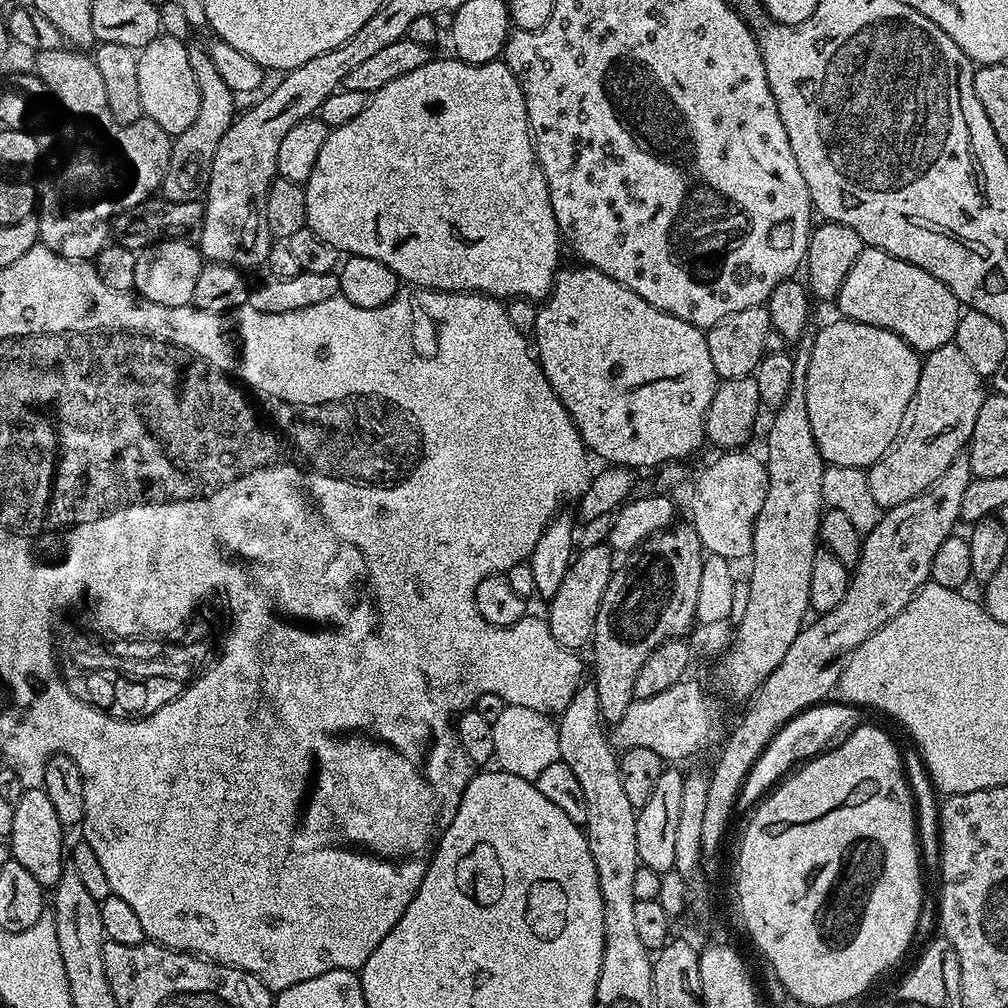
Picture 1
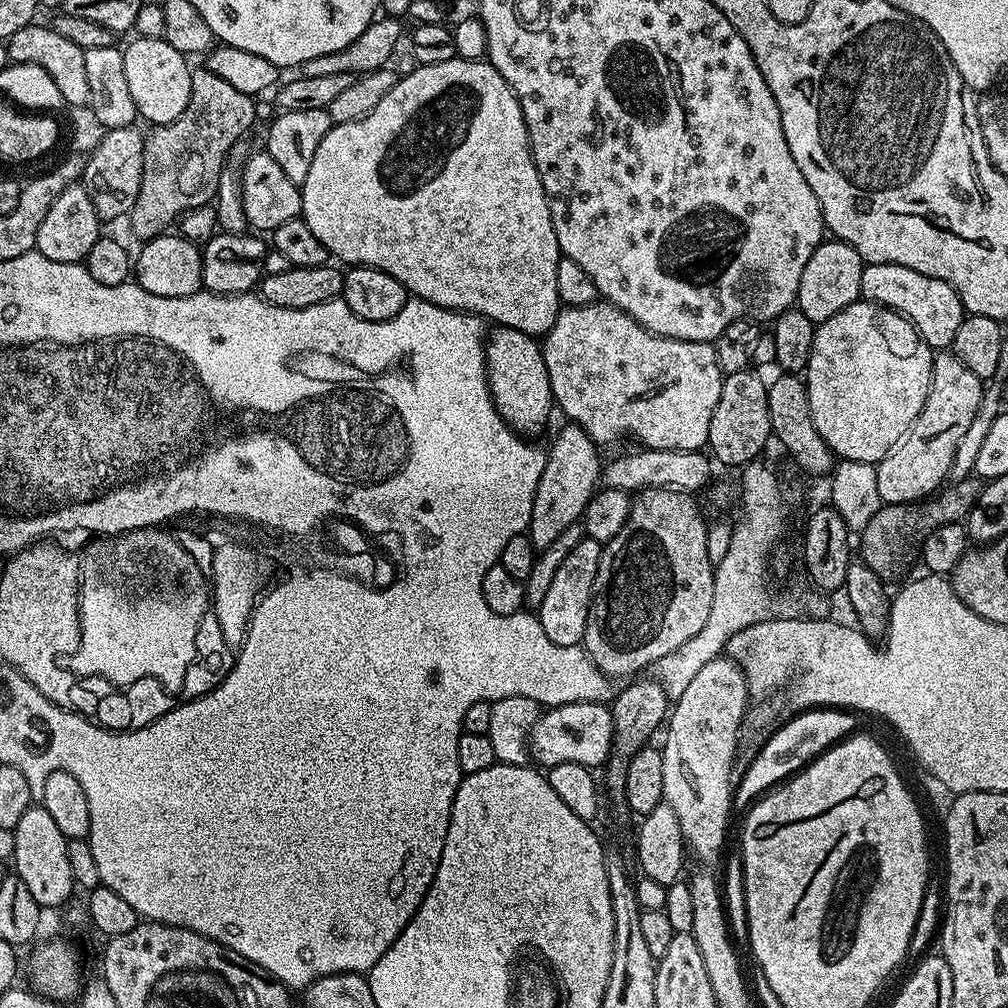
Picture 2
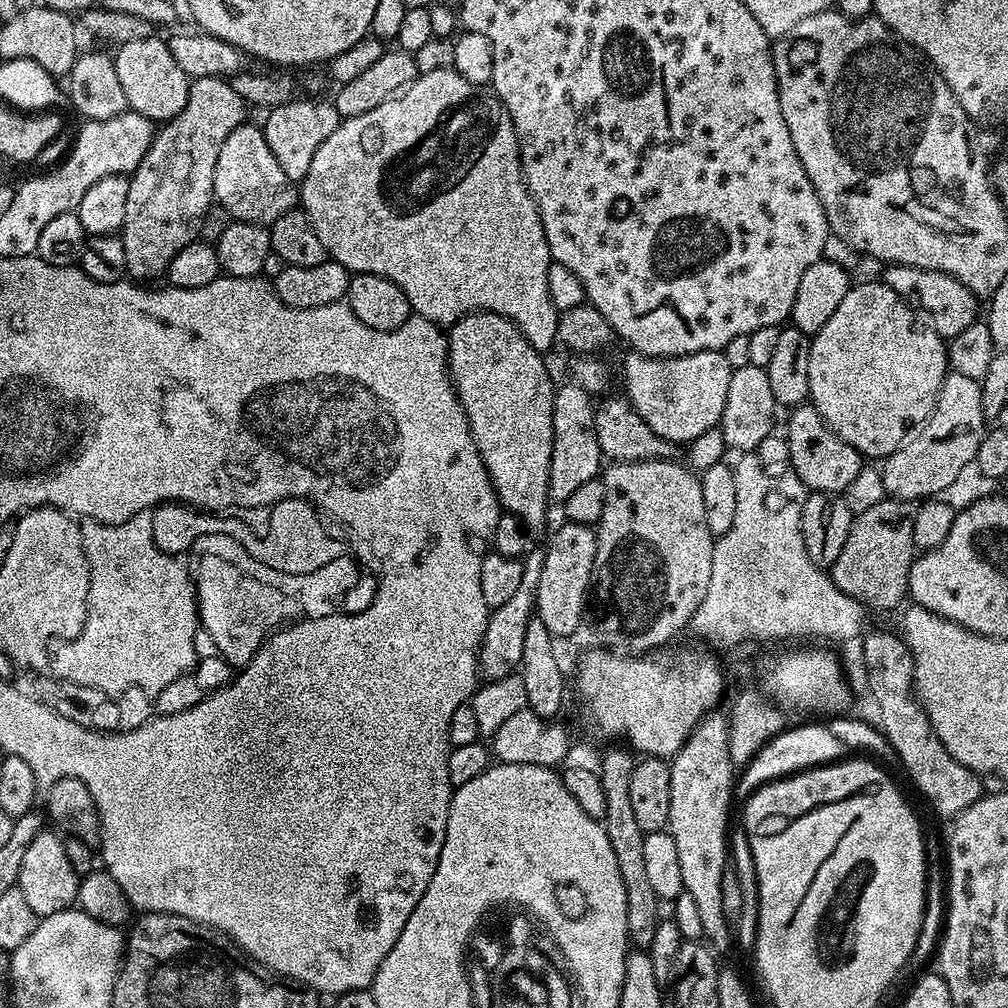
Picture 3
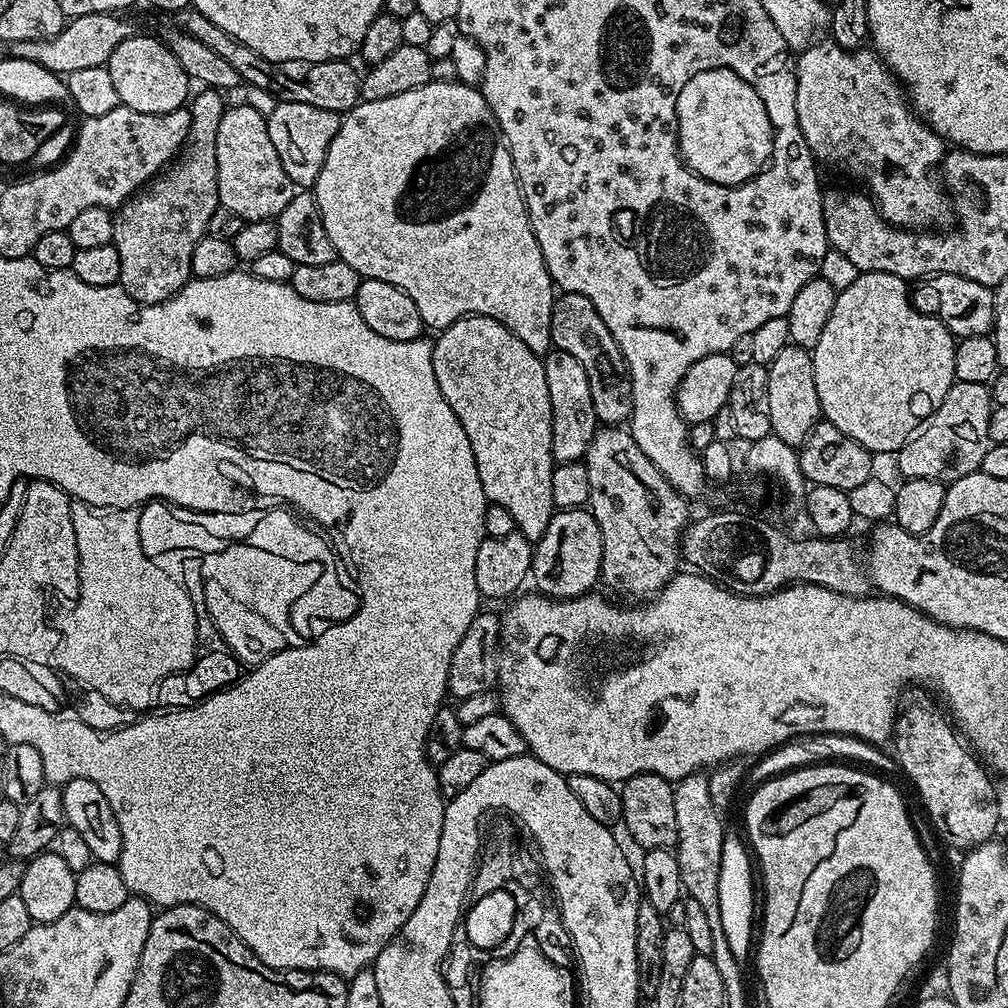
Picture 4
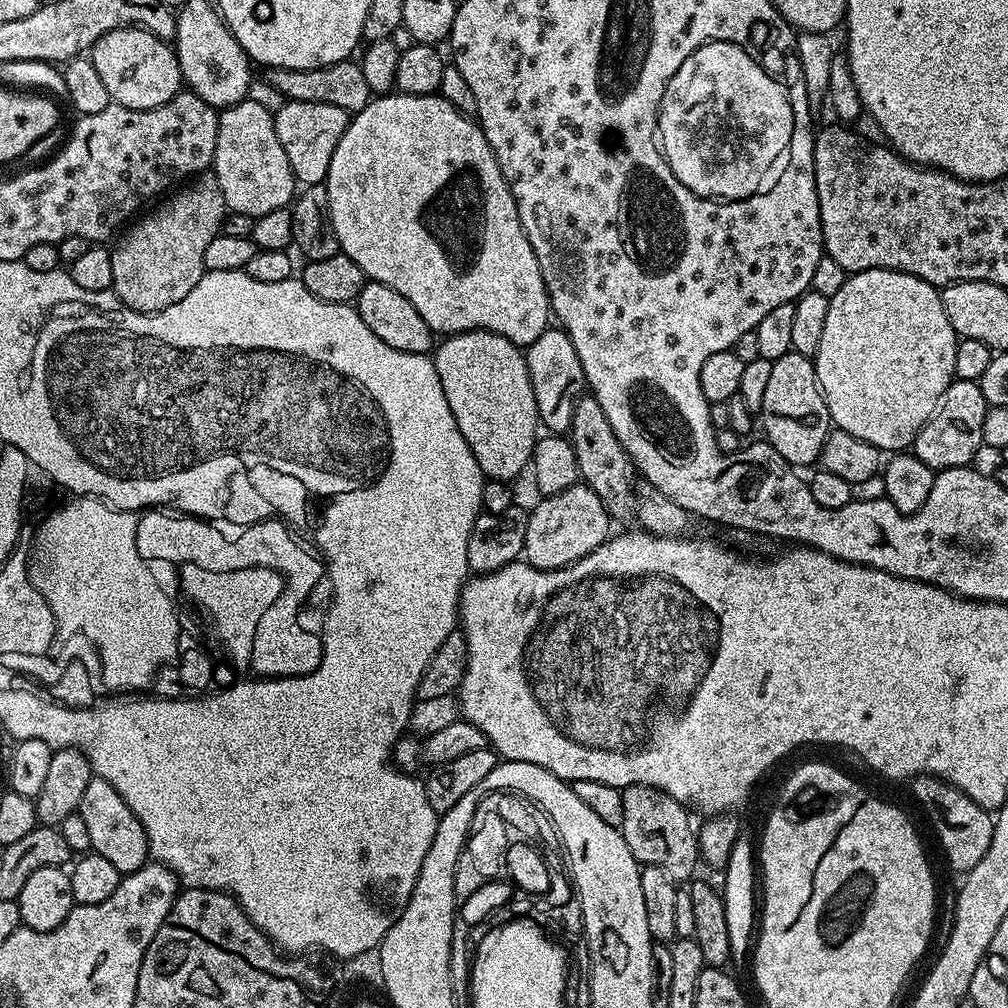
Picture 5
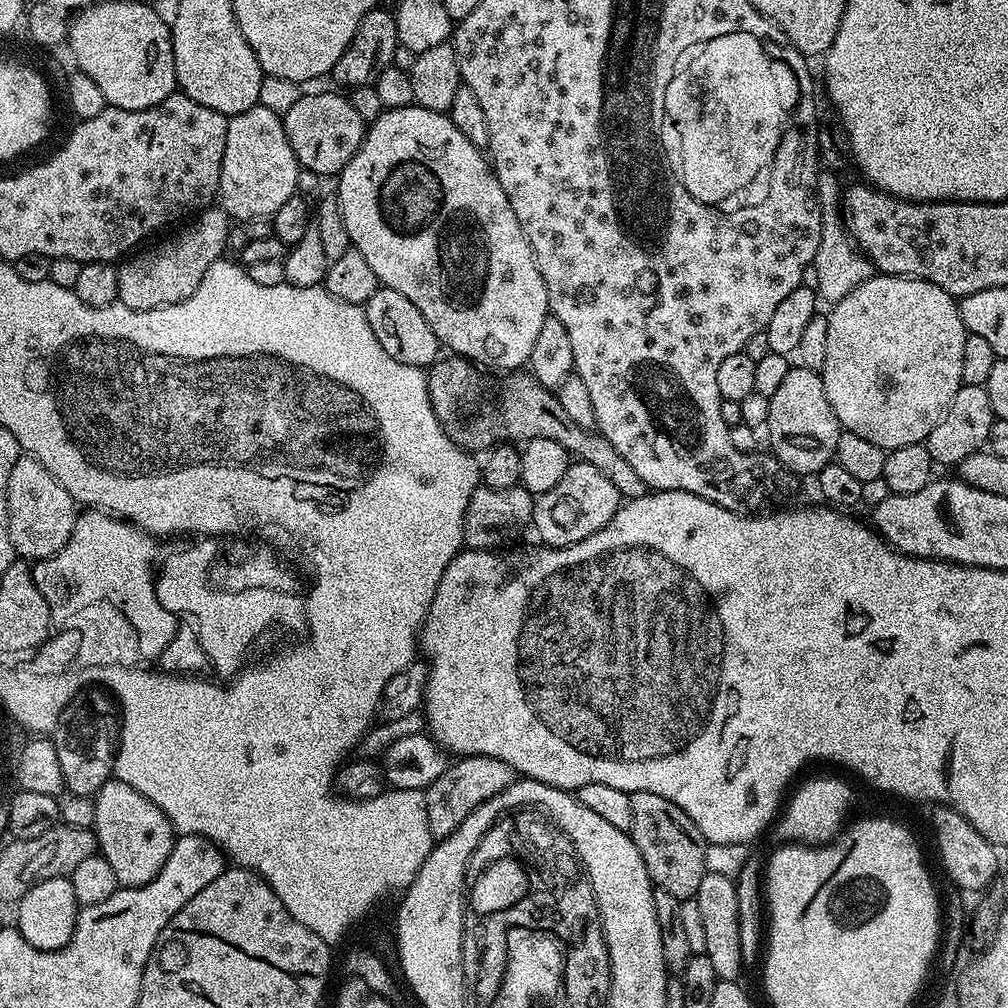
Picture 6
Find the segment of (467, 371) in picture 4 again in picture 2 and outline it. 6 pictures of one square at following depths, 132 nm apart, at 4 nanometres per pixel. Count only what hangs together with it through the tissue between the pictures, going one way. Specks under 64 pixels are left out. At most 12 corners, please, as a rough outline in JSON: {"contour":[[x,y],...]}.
{"contour":[[497,327],[485,343],[492,400],[513,431],[554,410],[543,349]]}

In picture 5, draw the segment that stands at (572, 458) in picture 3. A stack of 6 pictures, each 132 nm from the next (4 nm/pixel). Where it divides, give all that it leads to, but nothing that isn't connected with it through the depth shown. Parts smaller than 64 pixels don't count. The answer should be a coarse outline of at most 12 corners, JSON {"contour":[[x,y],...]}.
{"contour":[[549,326],[523,355],[539,423],[571,433],[586,392],[563,328]]}

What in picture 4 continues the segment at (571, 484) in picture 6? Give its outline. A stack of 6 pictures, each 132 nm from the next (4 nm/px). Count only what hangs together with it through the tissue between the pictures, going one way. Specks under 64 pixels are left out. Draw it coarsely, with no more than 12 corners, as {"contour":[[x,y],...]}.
{"contour":[[587,507],[552,513],[531,583],[557,600],[600,580],[602,530]]}

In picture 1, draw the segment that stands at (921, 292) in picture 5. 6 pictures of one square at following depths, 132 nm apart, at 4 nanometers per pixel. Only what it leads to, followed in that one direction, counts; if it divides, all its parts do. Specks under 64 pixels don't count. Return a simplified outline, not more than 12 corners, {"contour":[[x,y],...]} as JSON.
{"contour":[[836,318],[814,335],[810,430],[825,465],[896,443],[921,353]]}

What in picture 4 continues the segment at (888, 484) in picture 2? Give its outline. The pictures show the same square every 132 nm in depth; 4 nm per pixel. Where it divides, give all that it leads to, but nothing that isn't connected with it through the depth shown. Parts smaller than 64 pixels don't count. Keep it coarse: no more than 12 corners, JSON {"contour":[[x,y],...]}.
{"contour":[[952,383],[895,453],[904,480],[951,482],[990,447],[989,385]]}

